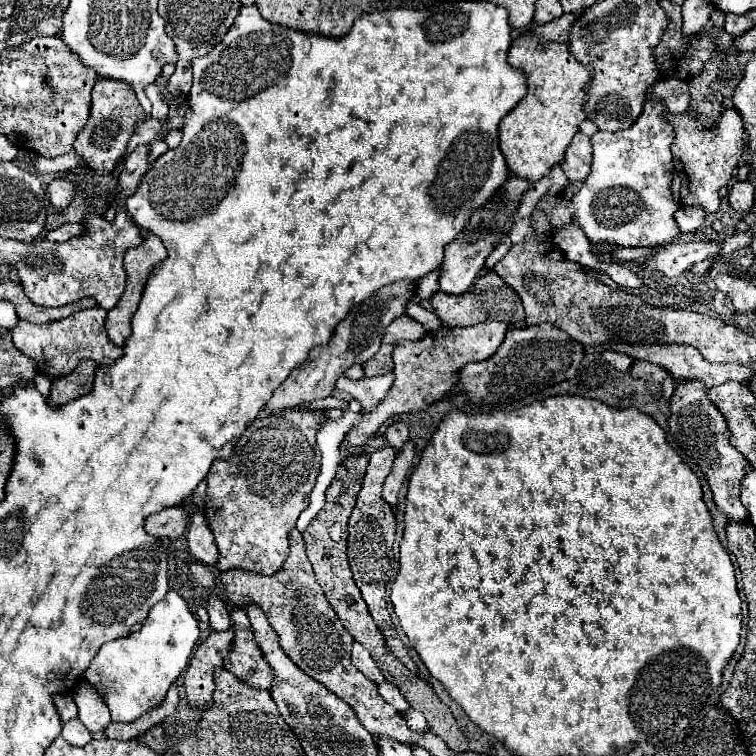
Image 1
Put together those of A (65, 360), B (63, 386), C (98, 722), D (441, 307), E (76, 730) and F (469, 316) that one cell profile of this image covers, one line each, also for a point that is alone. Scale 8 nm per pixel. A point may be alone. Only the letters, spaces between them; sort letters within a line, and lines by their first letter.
A
B
C
D F
E

